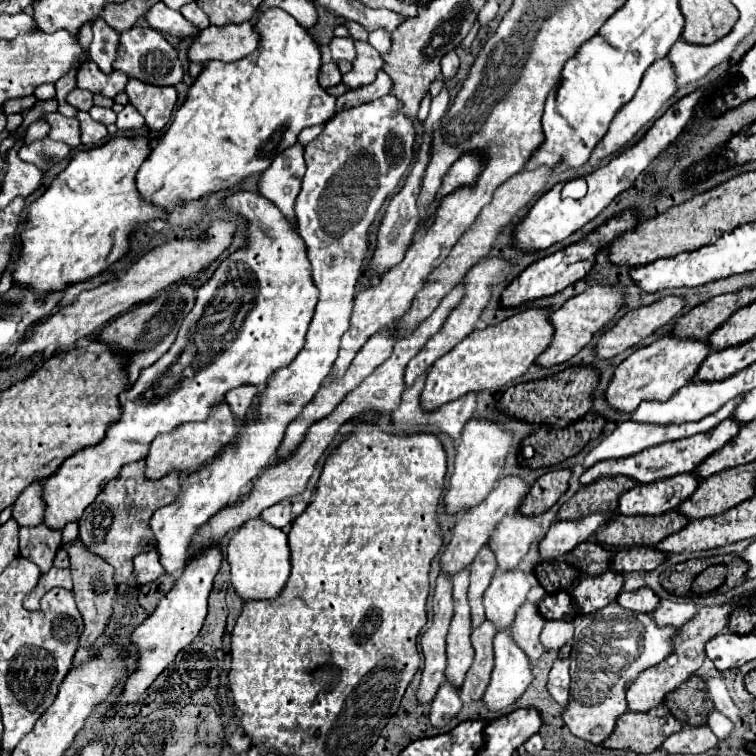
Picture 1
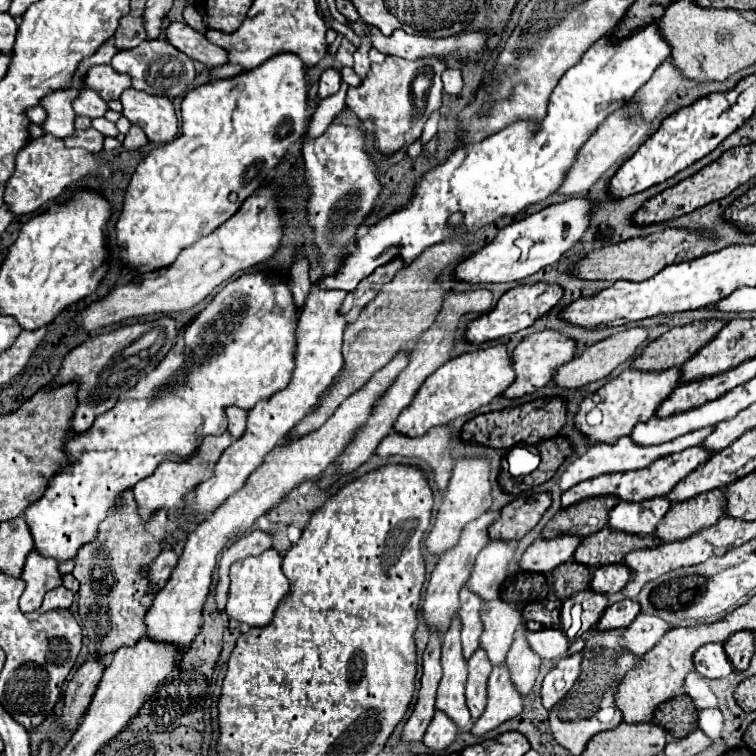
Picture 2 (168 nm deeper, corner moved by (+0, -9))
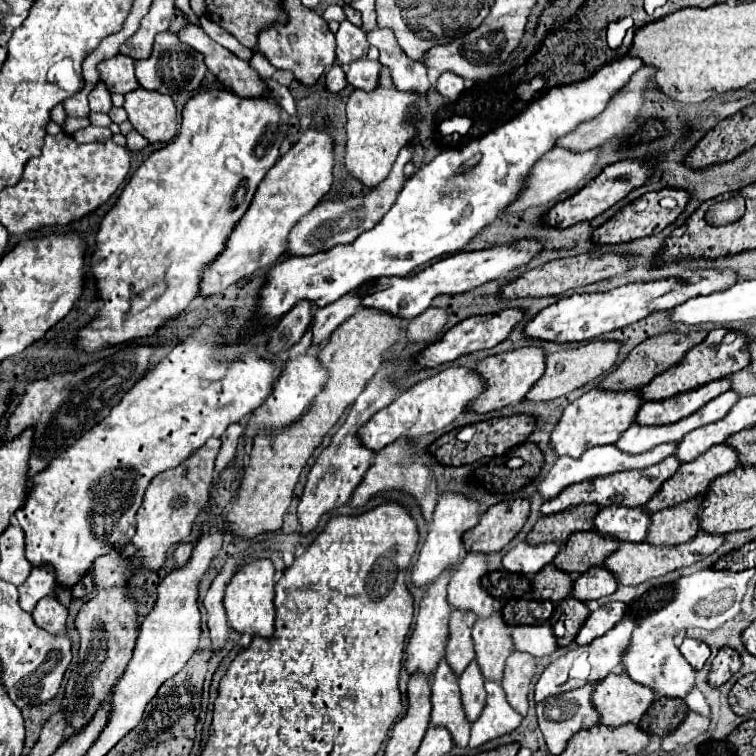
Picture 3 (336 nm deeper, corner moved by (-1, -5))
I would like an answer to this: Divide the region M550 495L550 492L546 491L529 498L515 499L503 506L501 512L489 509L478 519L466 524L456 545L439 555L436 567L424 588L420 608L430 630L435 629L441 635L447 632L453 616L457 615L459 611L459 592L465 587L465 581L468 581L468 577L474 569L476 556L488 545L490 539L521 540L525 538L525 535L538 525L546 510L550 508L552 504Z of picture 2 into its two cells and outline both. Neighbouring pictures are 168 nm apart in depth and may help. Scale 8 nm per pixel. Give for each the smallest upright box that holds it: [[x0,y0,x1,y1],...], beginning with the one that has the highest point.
[[490,492,552,540],[420,509,501,635]]

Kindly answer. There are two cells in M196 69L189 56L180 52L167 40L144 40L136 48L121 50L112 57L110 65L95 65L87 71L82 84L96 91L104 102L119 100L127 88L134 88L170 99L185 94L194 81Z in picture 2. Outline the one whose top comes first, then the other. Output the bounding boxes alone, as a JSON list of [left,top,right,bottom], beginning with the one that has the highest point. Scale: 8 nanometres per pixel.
[[111,40,197,99],[82,65,131,103]]

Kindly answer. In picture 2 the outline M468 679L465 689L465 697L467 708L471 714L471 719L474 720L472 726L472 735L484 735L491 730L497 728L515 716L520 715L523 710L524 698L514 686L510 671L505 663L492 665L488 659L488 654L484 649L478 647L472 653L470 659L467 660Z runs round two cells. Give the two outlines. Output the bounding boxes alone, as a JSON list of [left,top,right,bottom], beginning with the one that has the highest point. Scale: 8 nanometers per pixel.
[[465,647,493,720],[472,663,524,735]]

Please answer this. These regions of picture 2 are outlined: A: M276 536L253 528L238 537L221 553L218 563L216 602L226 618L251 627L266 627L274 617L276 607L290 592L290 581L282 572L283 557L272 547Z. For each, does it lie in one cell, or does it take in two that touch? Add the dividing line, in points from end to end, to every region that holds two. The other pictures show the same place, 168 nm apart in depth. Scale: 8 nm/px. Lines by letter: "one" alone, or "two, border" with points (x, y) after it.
A: two, border (270, 548), (255, 555), (246, 555), (236, 560), (229, 567), (228, 591), (224, 611)

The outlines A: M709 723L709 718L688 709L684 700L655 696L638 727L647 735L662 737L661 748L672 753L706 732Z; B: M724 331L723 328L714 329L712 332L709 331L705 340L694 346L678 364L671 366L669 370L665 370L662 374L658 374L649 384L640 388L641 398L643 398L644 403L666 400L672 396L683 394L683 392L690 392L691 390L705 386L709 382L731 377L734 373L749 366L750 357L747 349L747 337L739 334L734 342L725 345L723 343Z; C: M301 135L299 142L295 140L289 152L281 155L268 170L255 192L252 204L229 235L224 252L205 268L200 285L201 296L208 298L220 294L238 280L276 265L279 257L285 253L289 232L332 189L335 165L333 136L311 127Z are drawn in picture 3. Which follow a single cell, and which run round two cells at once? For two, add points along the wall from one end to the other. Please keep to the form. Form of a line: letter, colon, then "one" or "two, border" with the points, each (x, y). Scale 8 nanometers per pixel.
A: two, border (688, 709), (678, 725), (662, 737)
B: one
C: one

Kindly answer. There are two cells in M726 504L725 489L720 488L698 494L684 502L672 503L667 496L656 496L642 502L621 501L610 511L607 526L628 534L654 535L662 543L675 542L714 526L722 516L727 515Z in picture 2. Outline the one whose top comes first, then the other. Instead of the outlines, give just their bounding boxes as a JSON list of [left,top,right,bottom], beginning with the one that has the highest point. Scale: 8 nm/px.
[[653,488,727,543],[607,496,673,536]]

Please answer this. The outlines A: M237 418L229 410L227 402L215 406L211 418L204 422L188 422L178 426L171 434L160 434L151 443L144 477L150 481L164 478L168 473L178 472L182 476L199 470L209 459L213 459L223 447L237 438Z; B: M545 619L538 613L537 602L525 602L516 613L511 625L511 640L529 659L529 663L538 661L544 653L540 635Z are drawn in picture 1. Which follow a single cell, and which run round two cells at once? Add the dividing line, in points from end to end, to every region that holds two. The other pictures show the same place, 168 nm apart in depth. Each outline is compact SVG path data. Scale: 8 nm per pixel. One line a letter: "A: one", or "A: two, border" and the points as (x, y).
A: one
B: one

